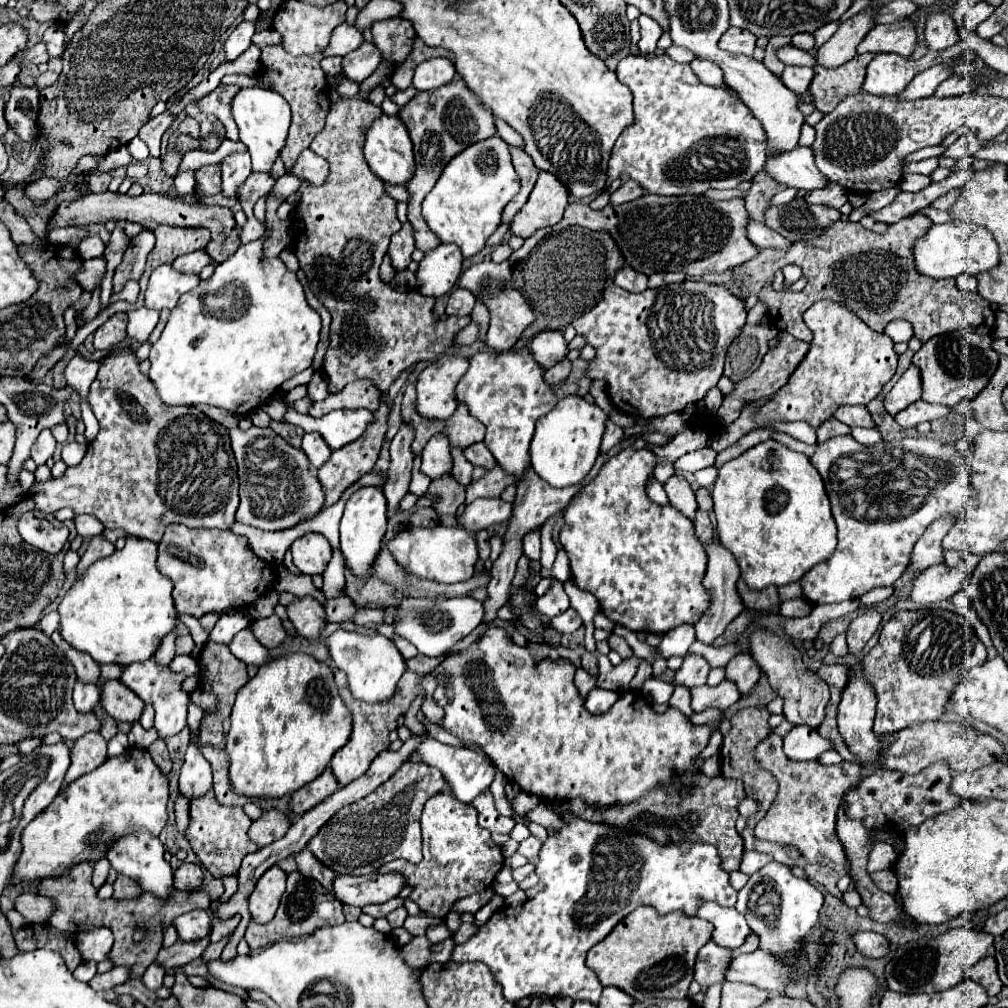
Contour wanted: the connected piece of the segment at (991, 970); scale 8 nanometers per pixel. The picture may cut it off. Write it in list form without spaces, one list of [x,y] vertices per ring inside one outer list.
[[[994,956],[982,958],[982,960],[968,972],[968,976],[970,976],[974,982],[982,984],[982,986],[988,990],[990,996],[996,996],[996,994],[1000,992],[1000,988],[1002,988],[1002,982],[1000,982],[1000,978],[998,978],[998,968],[996,968],[996,958],[994,958]]]

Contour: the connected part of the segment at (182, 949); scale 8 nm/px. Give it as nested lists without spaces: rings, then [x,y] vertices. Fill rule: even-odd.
[[[204,938],[202,942],[176,942],[170,948],[160,948],[160,952],[156,954],[156,964],[164,966],[164,968],[172,968],[172,966],[184,966],[196,958],[202,956],[204,948],[210,944],[208,938]]]

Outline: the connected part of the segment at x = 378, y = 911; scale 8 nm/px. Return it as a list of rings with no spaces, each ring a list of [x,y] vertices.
[[[392,898],[390,902],[384,902],[384,904],[372,904],[372,906],[364,906],[362,908],[362,912],[366,912],[366,914],[370,914],[370,916],[374,916],[374,918],[384,918],[384,916],[388,916],[392,910],[396,910],[396,908],[400,908],[400,906],[404,906],[404,898]]]

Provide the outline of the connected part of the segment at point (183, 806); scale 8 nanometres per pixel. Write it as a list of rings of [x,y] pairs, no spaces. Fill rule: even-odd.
[[[182,794],[176,800],[176,826],[178,826],[180,834],[186,834],[188,826],[190,826],[190,800]]]

